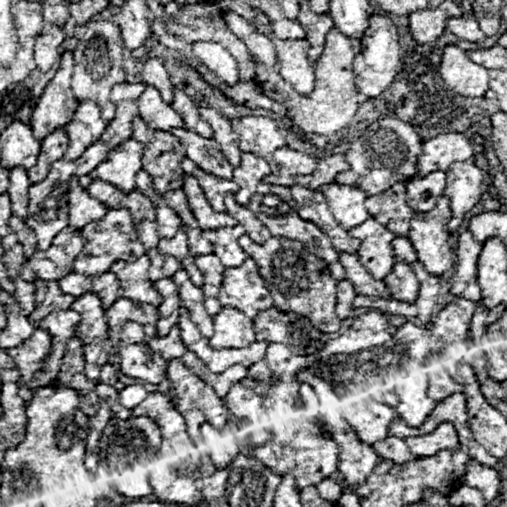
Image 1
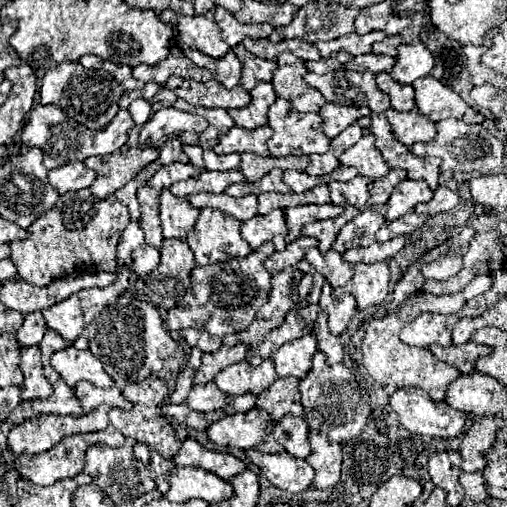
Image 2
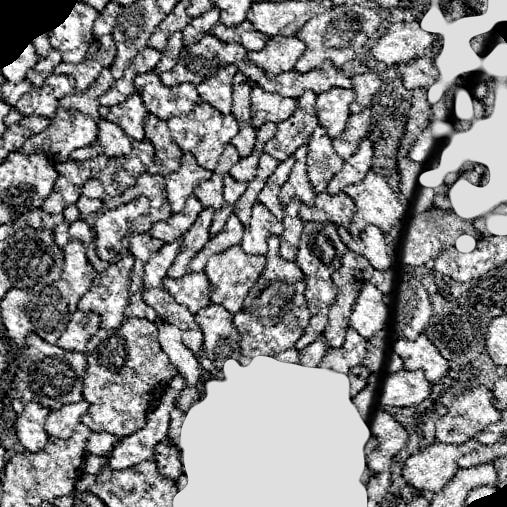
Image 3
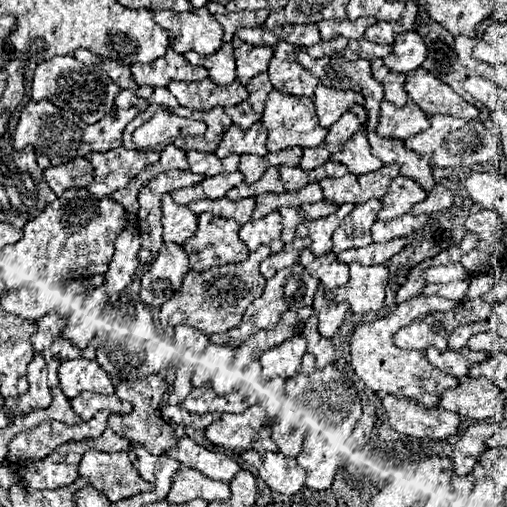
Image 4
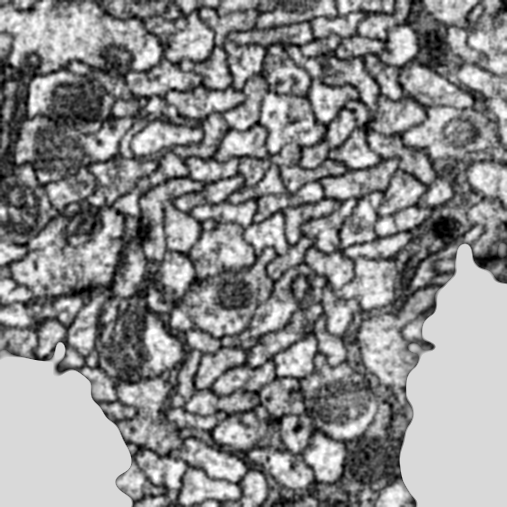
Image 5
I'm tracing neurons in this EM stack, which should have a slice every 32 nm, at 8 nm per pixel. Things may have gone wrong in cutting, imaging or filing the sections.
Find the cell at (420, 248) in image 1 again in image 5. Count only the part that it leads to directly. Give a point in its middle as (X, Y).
(258, 429)

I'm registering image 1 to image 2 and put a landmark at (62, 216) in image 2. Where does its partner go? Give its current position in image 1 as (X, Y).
(261, 443)

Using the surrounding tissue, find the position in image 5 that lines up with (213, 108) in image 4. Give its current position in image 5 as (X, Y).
(210, 113)

